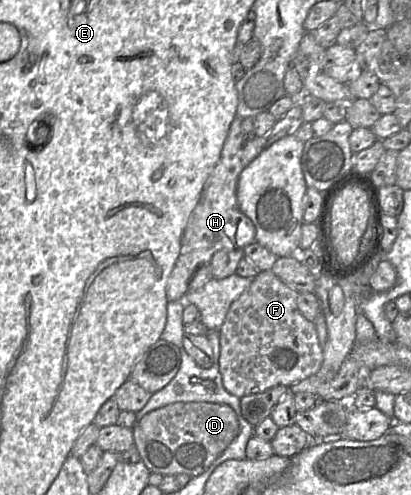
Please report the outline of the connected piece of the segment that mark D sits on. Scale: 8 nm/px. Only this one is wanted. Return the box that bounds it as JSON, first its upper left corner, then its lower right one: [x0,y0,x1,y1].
[133,402,239,478]

